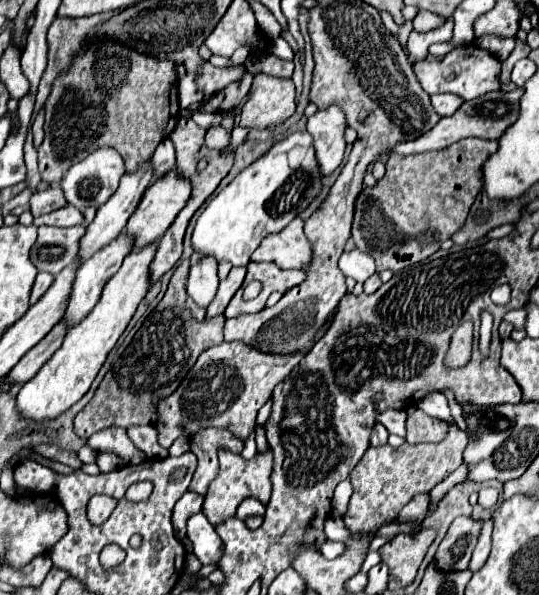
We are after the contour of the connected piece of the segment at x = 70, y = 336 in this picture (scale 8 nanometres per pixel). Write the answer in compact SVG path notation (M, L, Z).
M158 240L154 244L148 244L146 248L140 248L138 252L130 252L124 258L122 268L106 282L102 296L98 304L92 308L92 312L68 330L62 348L44 364L44 368L32 380L28 380L22 386L16 402L18 410L26 418L52 420L62 412L66 412L74 402L78 402L88 392L108 352L114 348L114 344L126 330L130 318L134 316L138 304L142 302L142 298L150 288L150 262L154 258L156 246Z

